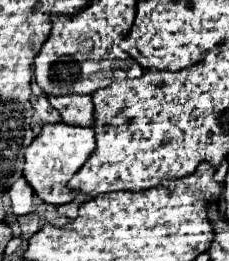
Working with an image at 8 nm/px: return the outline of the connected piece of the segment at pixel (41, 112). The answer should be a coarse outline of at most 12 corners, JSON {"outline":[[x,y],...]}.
{"outline":[[46,94],[32,106],[32,130],[38,134],[44,124],[60,122],[60,112],[50,106]]}

